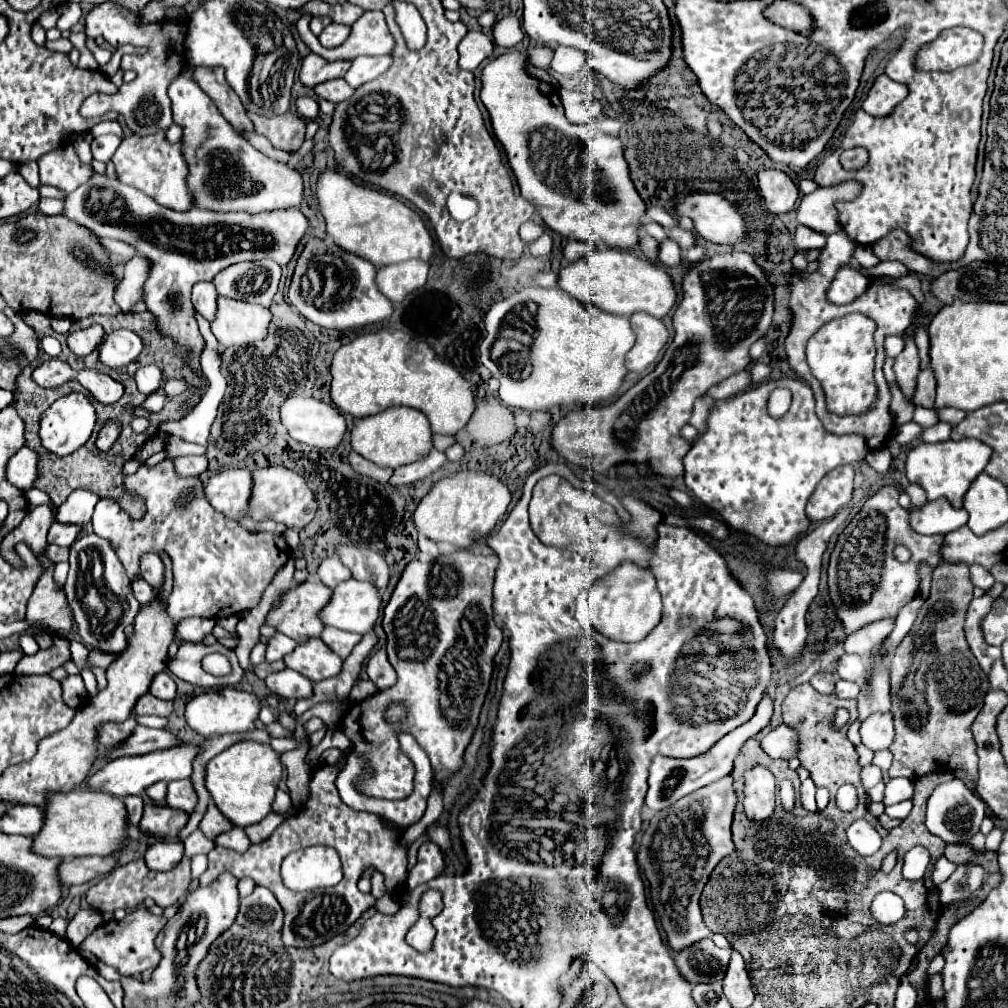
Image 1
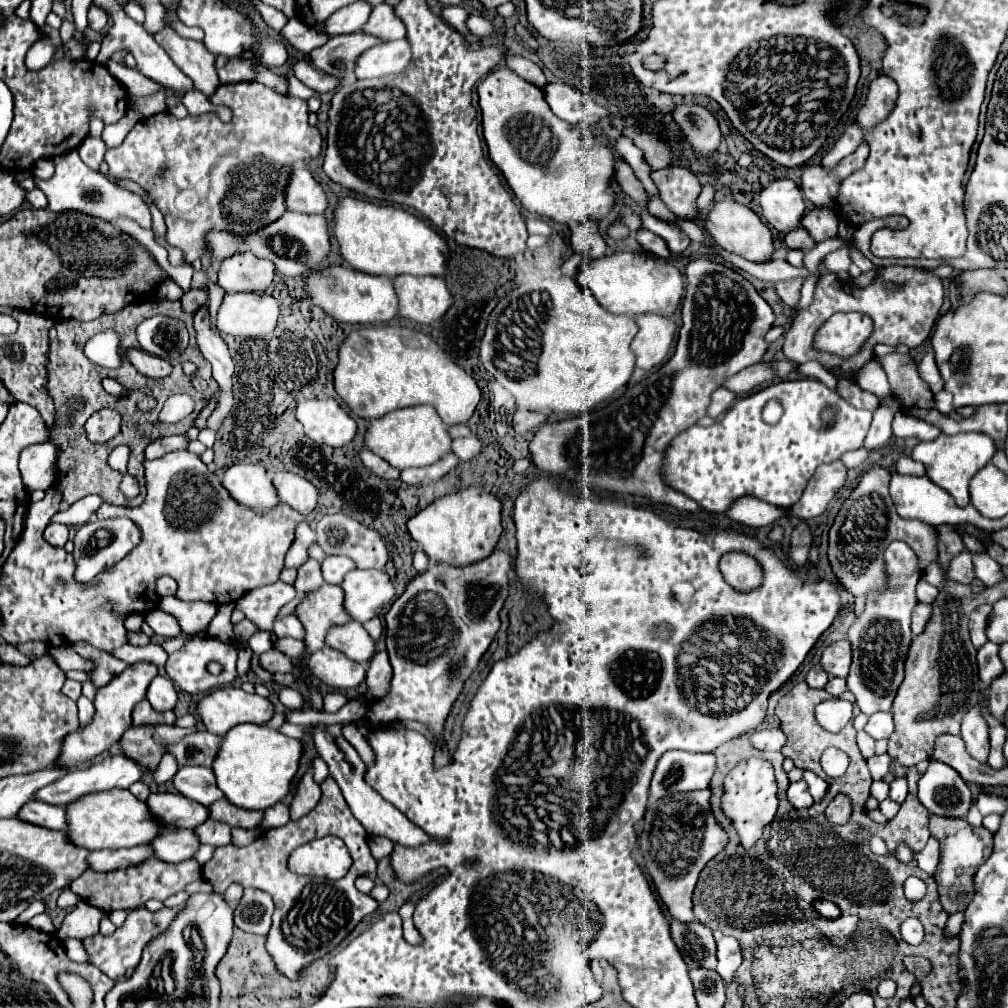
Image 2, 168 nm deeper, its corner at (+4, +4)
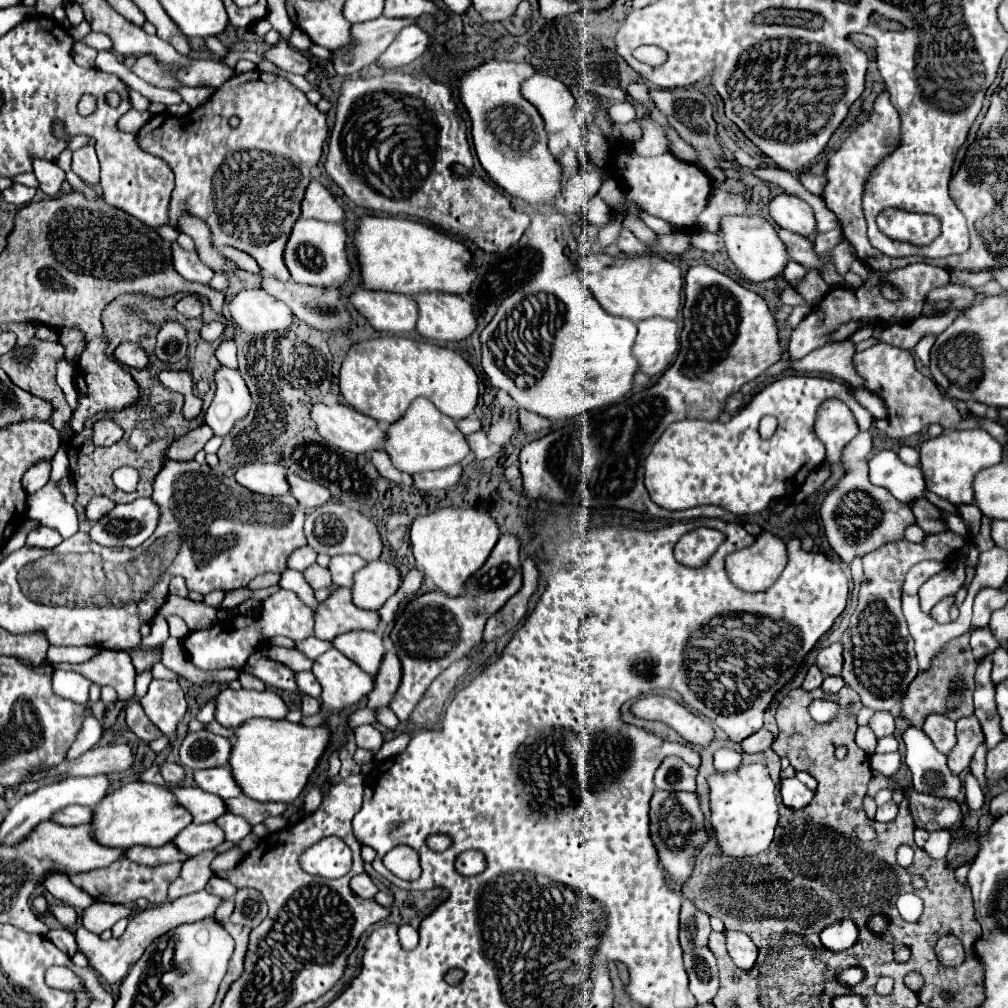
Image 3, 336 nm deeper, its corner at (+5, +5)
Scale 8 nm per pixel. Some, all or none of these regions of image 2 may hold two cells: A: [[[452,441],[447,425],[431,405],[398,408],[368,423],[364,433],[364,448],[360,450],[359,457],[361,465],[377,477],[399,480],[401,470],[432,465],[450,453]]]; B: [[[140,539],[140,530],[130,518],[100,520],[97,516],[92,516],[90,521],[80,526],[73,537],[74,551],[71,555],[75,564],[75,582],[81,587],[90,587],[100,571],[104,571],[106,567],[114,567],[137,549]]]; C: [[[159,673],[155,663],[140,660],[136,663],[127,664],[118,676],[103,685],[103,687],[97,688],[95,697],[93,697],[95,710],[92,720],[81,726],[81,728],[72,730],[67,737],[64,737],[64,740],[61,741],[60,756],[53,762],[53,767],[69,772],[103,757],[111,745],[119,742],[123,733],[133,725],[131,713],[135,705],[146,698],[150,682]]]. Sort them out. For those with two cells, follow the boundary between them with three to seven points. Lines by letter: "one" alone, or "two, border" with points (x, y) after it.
A: two, border (364, 448), (366, 447), (371, 452), (378, 454), (400, 470)
B: one
C: one

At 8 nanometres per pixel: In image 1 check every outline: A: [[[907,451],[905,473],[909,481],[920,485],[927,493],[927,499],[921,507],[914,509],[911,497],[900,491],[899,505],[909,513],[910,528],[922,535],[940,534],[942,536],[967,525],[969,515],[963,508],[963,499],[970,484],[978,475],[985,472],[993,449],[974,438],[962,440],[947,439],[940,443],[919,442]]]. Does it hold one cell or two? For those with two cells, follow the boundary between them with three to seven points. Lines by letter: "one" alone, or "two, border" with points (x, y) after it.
A: two, border (928, 500), (941, 496), (956, 508), (962, 508)

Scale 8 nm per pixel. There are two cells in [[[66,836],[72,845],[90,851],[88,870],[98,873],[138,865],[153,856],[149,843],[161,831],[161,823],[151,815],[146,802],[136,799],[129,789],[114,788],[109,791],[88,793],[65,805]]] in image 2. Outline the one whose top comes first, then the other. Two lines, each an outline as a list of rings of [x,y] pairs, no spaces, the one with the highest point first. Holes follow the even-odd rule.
[[[129,789],[88,793],[65,805],[66,836],[72,845],[88,851],[124,849],[149,845],[161,831],[161,823],[151,815],[146,802],[136,799]]]
[[[139,845],[124,849],[103,849],[91,851],[87,857],[88,870],[98,873],[138,865],[145,858],[153,856],[151,845]]]

